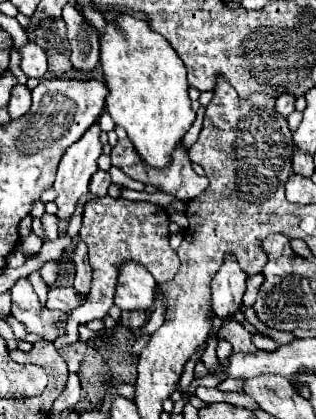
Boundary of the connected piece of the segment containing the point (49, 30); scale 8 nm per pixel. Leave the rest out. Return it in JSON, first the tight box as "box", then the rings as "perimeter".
{"box":[29,19,71,75],"perimeter":[[[45,19],[37,29],[29,31],[29,41],[43,47],[49,59],[49,71],[55,75],[61,75],[71,69],[69,65],[69,41],[67,41],[67,29],[65,21],[59,19]]]}

